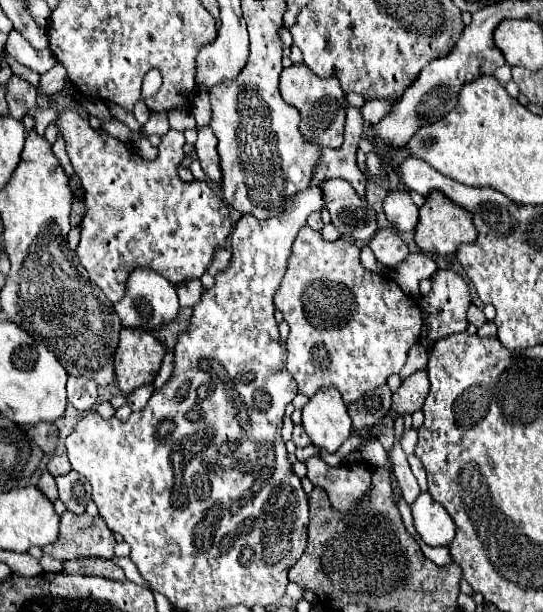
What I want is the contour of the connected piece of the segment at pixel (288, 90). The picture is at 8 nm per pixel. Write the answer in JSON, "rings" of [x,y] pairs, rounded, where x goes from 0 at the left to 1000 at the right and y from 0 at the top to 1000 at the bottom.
{"rings":[[[536,105],[517,118],[517,157],[525,167],[536,167],[554,183],[554,212],[565,225],[591,232],[591,239],[624,242],[632,235],[632,206],[635,206],[635,157],[617,124],[591,127],[562,105]]]}

